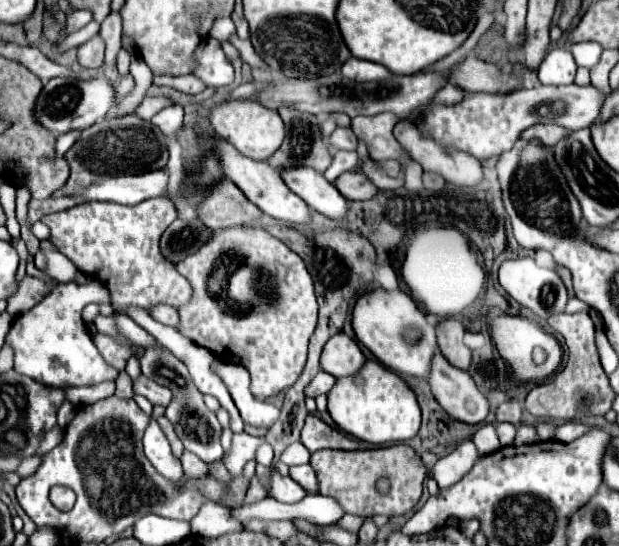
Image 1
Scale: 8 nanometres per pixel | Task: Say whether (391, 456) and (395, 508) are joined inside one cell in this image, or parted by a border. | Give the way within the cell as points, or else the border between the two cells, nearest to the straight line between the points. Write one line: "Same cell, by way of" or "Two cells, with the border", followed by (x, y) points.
Same cell, by way of (395, 482)

